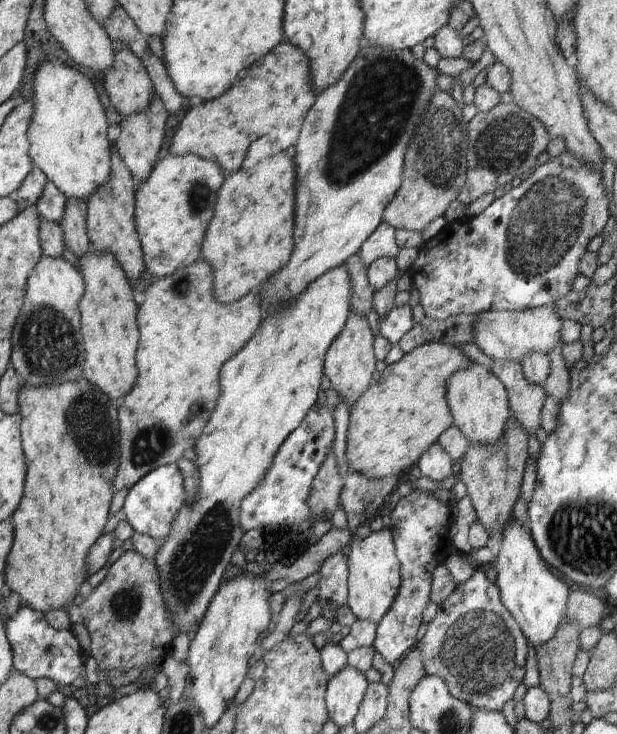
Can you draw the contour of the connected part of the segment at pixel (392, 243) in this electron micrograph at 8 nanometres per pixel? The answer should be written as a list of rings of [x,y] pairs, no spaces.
[[[383,221],[370,238],[368,238],[357,255],[360,257],[360,262],[366,267],[372,262],[380,258],[395,259],[399,254],[399,247],[395,240],[395,229]]]

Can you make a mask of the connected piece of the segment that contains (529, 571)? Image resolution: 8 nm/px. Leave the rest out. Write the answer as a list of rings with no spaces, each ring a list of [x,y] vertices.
[[[512,519],[504,528],[500,553],[495,557],[497,586],[504,608],[514,616],[526,640],[538,647],[550,642],[558,632],[565,618],[570,591],[567,584],[548,570],[525,527]]]

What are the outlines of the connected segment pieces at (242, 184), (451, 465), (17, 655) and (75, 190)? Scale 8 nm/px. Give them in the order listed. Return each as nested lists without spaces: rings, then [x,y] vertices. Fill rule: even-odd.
[[[260,138],[250,144],[244,164],[238,174],[232,174],[224,180],[218,190],[218,200],[214,208],[214,218],[206,230],[202,242],[201,259],[208,262],[214,270],[214,298],[220,304],[231,304],[242,299],[250,292],[257,291],[270,280],[274,270],[288,264],[294,250],[294,224],[296,222],[296,170],[292,164],[292,155],[272,152],[268,138]]]
[[[437,441],[420,456],[417,465],[422,477],[426,476],[440,484],[442,481],[448,482],[447,487],[450,488],[457,475],[456,464]]]
[[[20,605],[18,612],[6,622],[6,635],[12,648],[15,671],[26,674],[36,681],[48,678],[60,685],[73,684],[80,674],[84,674],[85,661],[77,638],[72,630],[56,630],[45,620],[45,614]]]
[[[44,60],[34,74],[33,102],[34,112],[26,132],[30,140],[30,159],[67,199],[87,202],[90,194],[110,182],[113,153],[113,143],[107,138],[109,125],[106,113],[92,82],[77,69],[74,70],[58,60]]]

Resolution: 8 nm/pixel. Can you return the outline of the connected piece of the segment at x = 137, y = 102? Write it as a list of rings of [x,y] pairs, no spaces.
[[[120,40],[111,44],[114,66],[103,75],[112,106],[122,117],[146,112],[155,91],[144,64]]]

